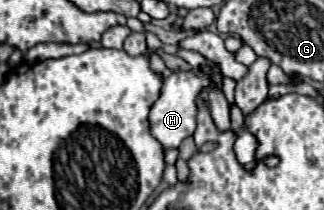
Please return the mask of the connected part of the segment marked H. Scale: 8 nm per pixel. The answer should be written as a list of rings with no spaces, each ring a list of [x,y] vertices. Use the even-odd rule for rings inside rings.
[[[194,69],[194,71],[172,71],[170,75],[164,77],[162,95],[154,103],[154,107],[150,109],[152,135],[162,143],[164,149],[180,147],[180,143],[186,137],[194,135],[194,131],[196,131],[196,115],[198,115],[196,101],[202,95],[202,91],[206,91],[210,87],[222,89],[222,73],[218,73],[218,71],[206,73],[202,69]]]

